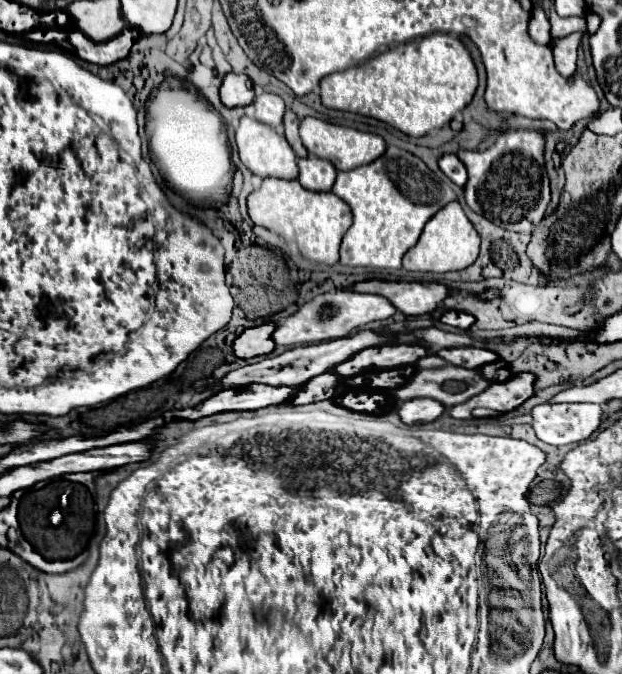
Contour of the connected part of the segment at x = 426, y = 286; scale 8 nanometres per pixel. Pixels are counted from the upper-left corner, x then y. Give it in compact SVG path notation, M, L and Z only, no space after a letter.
M369 279L351 285L359 293L375 293L387 297L397 311L403 315L423 315L431 313L439 301L443 301L449 289L443 283L417 283L417 281L381 281Z

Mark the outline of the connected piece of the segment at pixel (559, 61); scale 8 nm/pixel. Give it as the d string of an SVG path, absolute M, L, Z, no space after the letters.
M573 33L565 39L553 39L551 49L553 49L553 59L555 67L563 77L569 77L575 73L575 61L577 61L577 47L581 41L583 33Z

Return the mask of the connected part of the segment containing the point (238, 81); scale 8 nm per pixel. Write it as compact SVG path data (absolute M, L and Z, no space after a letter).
M227 73L223 77L221 89L219 89L221 101L227 107L239 107L239 105L249 105L253 101L253 85L247 75L239 73Z

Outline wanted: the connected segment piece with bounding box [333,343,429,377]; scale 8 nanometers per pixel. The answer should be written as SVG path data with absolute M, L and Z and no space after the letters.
M387 343L381 347L363 349L363 353L355 353L355 357L339 363L333 371L339 373L341 377L351 377L369 367L393 369L401 365L411 365L427 355L429 349L419 343Z

